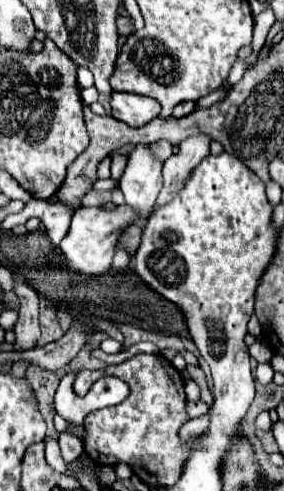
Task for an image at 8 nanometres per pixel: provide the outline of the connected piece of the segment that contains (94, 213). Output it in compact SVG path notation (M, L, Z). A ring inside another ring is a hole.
M96 206L78 208L72 216L72 224L70 224L68 234L60 242L60 250L64 254L66 268L84 276L84 278L106 274L112 264L118 234L122 232L124 226L132 224L136 218L138 218L136 212L130 210L128 206L116 206L116 210L106 210L106 208L96 208Z

